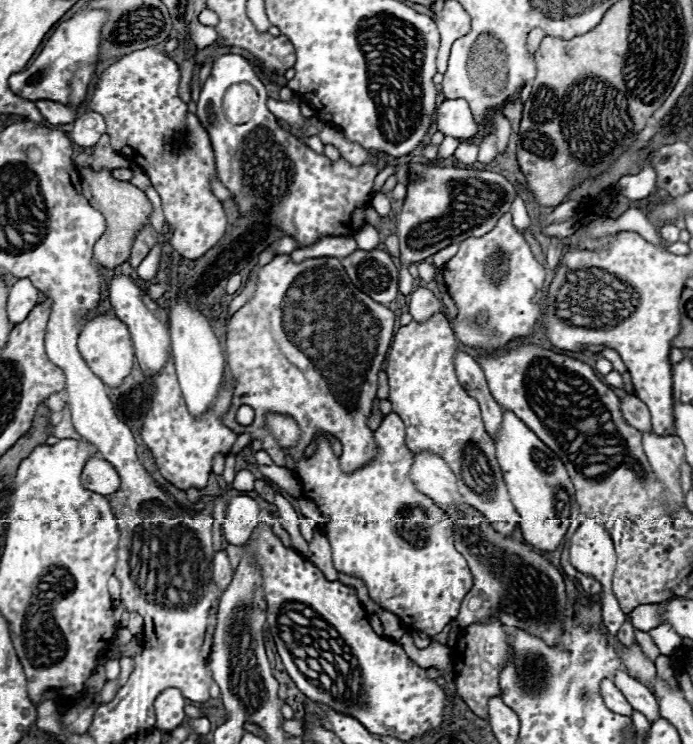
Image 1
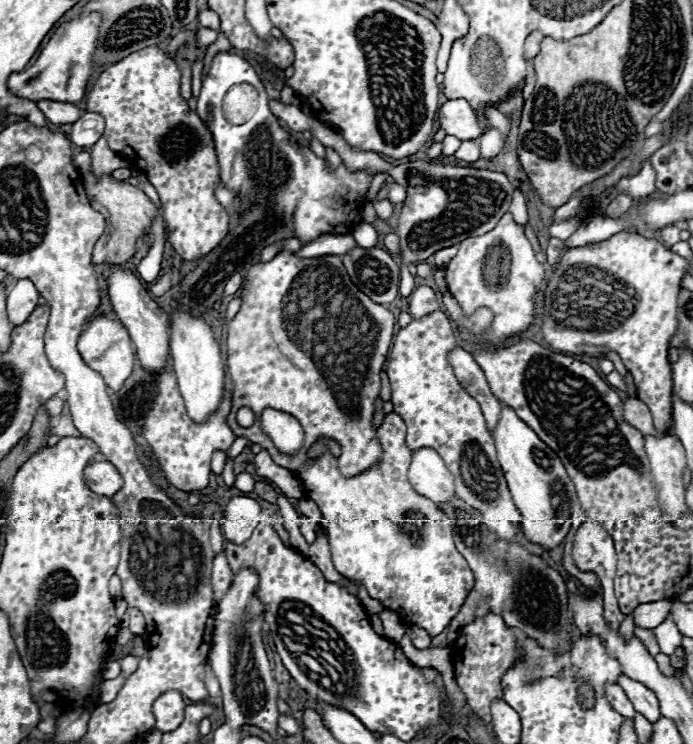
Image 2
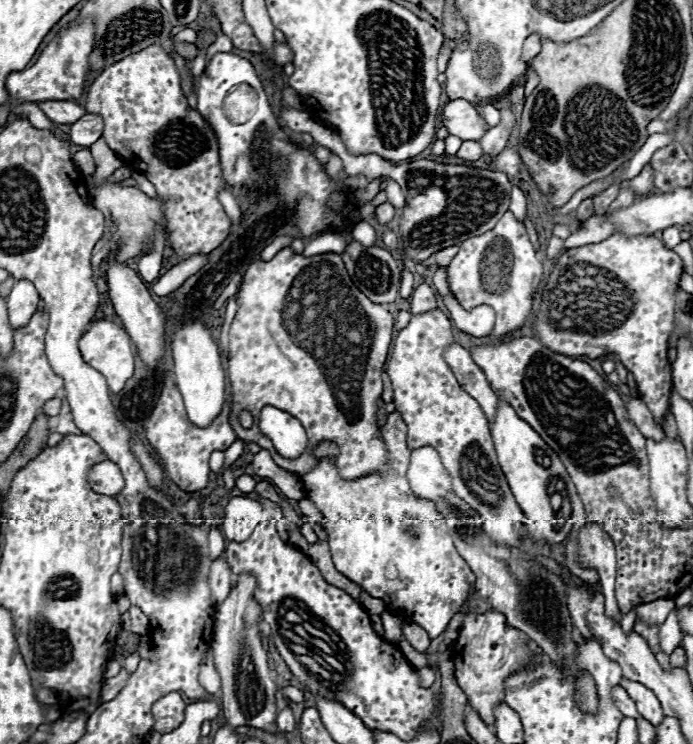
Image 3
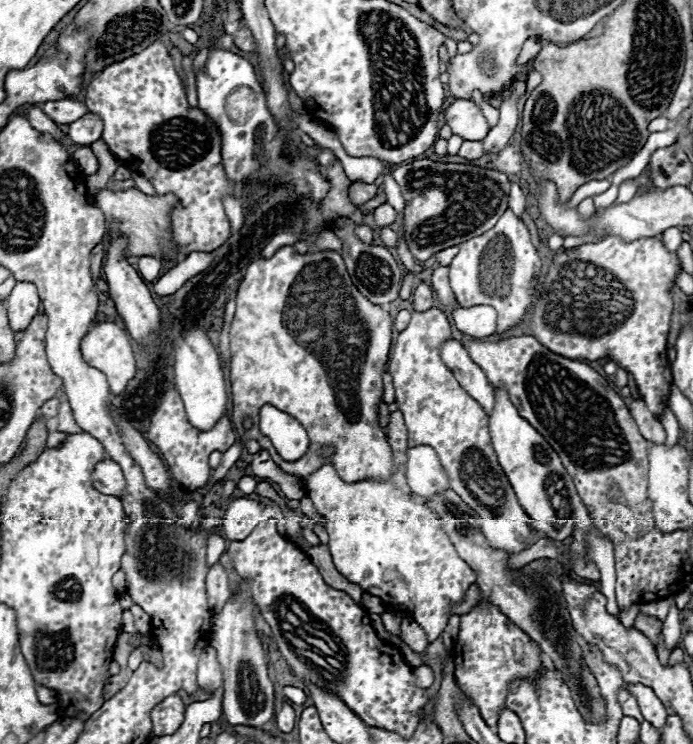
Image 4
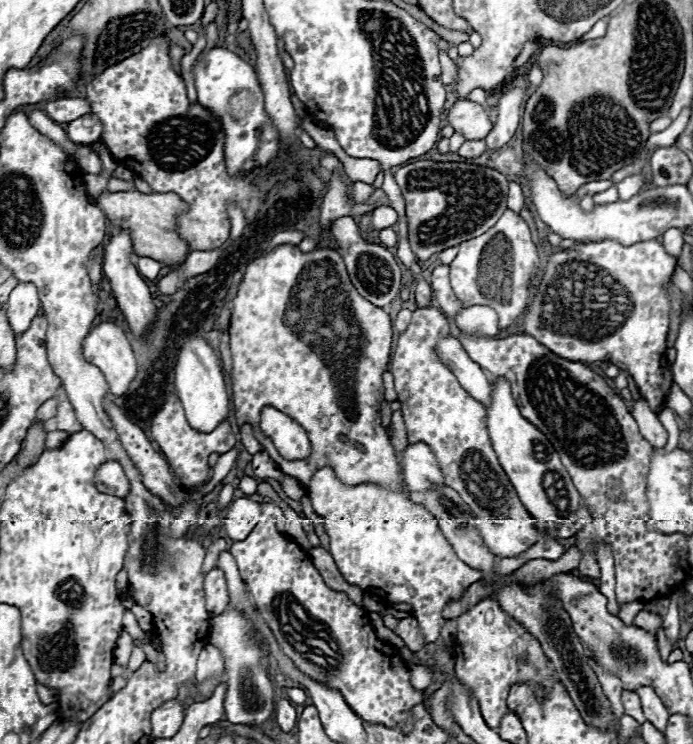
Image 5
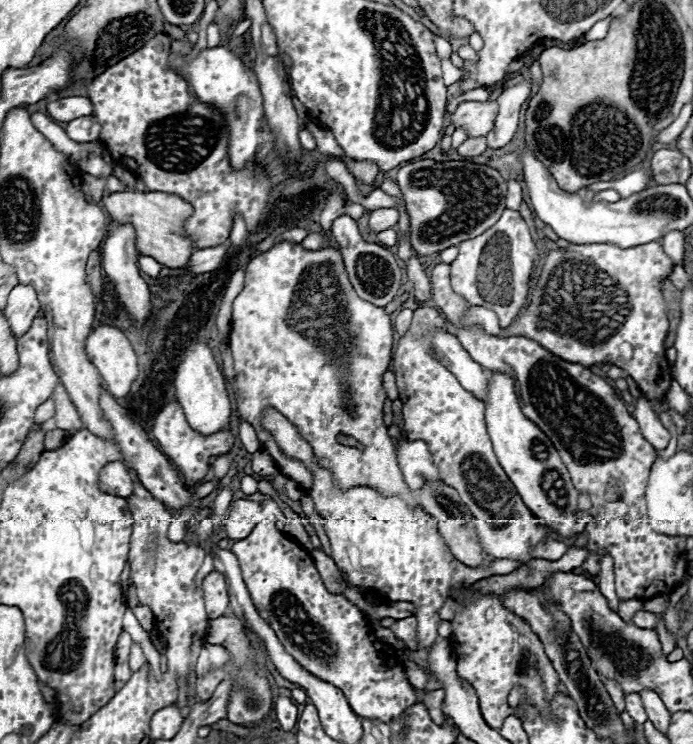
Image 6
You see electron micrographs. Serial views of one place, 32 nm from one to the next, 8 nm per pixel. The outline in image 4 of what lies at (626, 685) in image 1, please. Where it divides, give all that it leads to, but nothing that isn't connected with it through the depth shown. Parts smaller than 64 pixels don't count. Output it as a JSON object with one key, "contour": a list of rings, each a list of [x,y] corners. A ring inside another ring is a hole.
{"contour":[[[640,684],[630,686],[628,690],[638,698],[638,706],[640,706],[640,712],[644,714],[644,718],[646,718],[648,722],[652,722],[652,726],[662,728],[662,726],[666,724],[668,714],[666,714],[666,710],[664,710],[662,702],[658,700],[658,696],[654,694],[654,690],[648,688],[648,686],[640,686]]]}

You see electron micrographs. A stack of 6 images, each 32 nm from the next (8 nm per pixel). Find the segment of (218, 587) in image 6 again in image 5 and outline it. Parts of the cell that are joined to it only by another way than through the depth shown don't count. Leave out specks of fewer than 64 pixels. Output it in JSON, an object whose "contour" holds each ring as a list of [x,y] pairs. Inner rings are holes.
{"contour":[[[214,568],[204,578],[204,592],[206,592],[206,610],[210,616],[218,616],[228,606],[228,590],[226,590],[226,578],[224,572]]]}

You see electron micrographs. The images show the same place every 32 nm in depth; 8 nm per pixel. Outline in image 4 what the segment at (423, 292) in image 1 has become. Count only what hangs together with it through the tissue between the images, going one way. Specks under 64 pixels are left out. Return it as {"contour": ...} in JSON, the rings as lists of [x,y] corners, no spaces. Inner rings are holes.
{"contour":[[[420,282],[414,290],[414,310],[428,310],[434,304],[434,294],[432,288],[426,286],[424,282]]]}

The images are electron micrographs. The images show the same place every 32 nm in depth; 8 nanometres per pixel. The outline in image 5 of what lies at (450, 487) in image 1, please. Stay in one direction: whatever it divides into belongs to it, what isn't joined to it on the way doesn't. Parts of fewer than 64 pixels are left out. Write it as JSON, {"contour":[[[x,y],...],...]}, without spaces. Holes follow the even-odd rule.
{"contour":[[[422,442],[408,444],[404,448],[400,466],[404,472],[406,486],[412,492],[424,492],[432,486],[444,486],[444,476],[436,466],[436,458],[432,450]]]}

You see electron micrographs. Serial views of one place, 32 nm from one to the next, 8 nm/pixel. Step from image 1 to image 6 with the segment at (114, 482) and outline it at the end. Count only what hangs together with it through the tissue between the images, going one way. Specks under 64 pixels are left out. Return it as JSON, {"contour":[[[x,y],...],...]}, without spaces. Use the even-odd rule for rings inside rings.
{"contour":[[[110,462],[100,474],[100,488],[112,496],[128,498],[134,490],[134,480],[122,462]]]}

